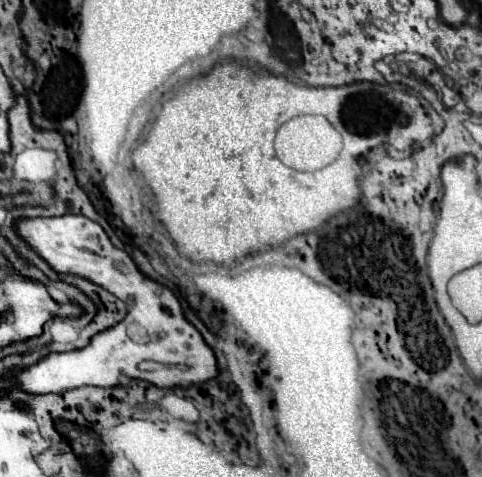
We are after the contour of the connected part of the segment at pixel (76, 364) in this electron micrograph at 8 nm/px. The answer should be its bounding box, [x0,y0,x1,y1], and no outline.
[17,214,219,394]

